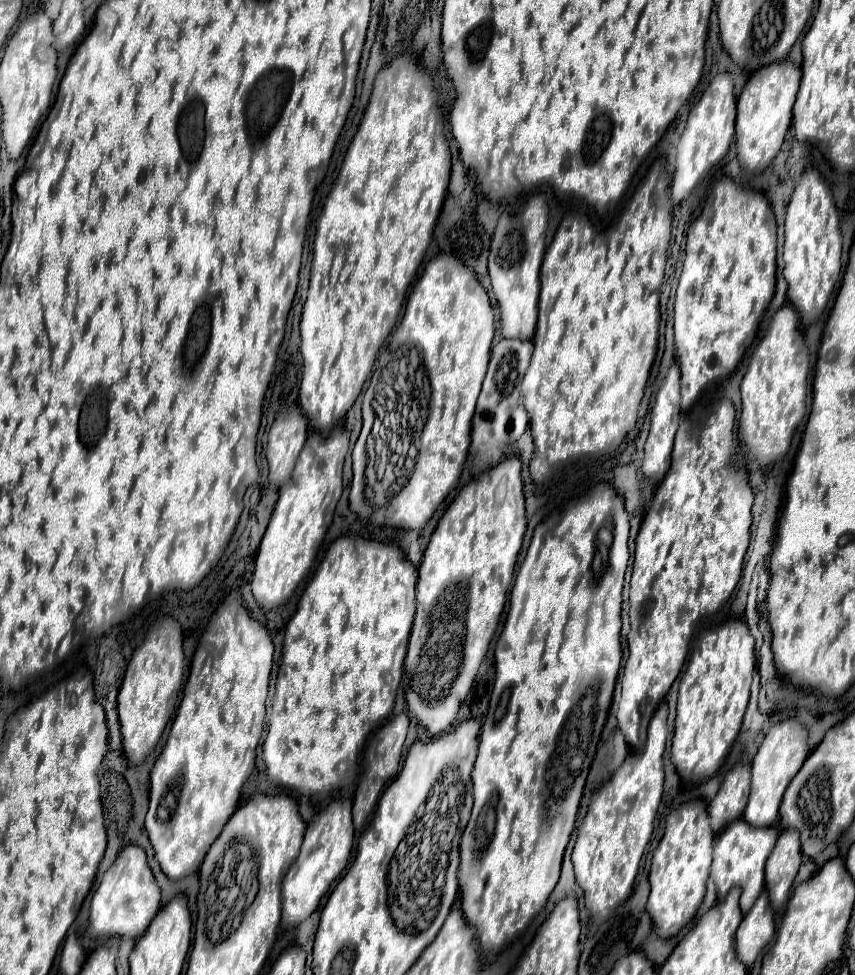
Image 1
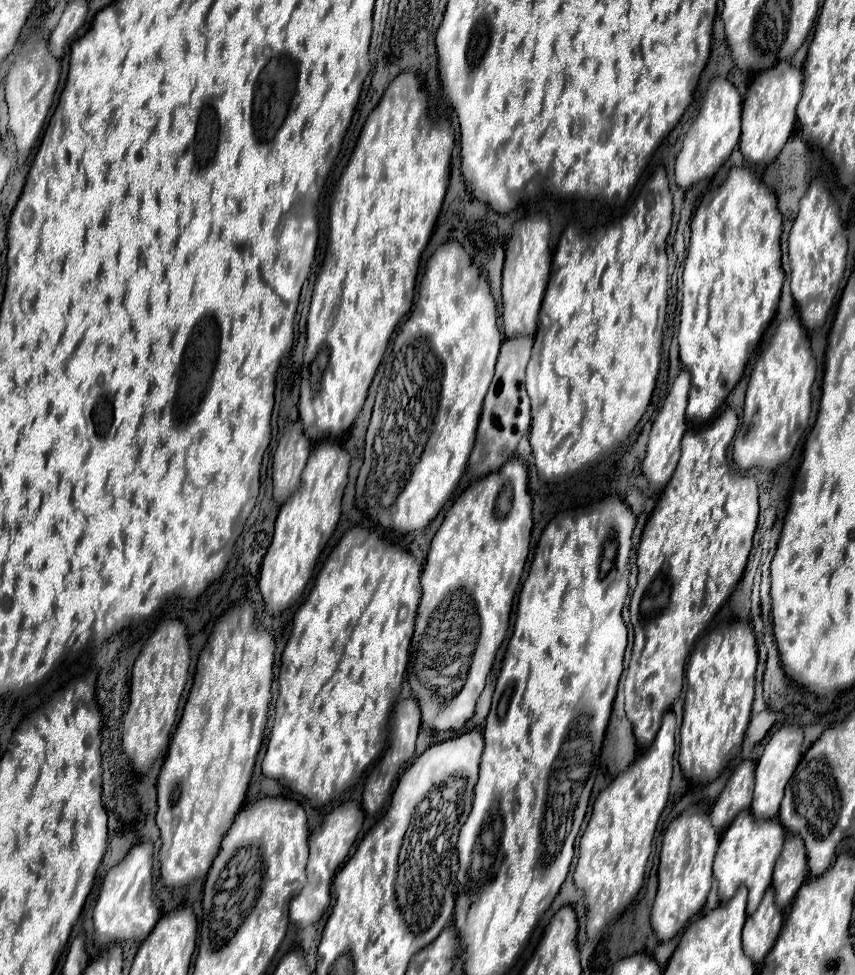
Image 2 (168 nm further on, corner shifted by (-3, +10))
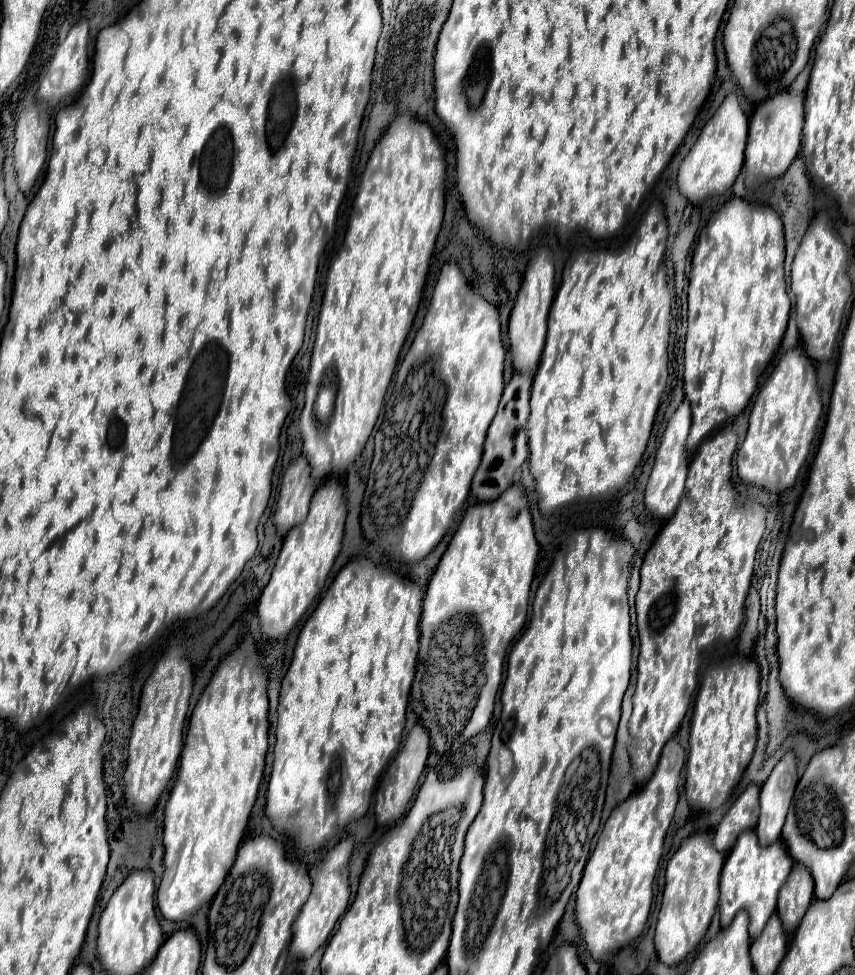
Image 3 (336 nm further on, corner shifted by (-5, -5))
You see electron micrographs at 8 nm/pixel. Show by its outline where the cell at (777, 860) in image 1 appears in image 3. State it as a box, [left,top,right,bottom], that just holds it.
[777,865,813,935]

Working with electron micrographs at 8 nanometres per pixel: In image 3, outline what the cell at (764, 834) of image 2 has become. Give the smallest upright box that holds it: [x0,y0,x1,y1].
[719,831,793,939]

